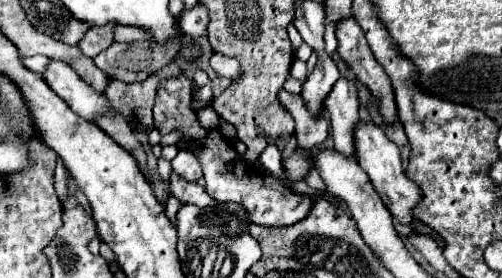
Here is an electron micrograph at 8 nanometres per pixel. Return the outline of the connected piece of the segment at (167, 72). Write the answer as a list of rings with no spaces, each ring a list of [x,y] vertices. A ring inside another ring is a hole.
[[[172,63],[160,69],[158,73],[154,73],[158,77],[150,77],[142,83],[126,85],[122,81],[110,79],[104,95],[114,105],[114,109],[118,109],[124,117],[128,117],[132,127],[150,131],[152,129],[152,107],[154,107],[156,89],[160,87],[160,81],[166,81],[170,77],[180,77],[180,73],[182,69],[176,63]]]

